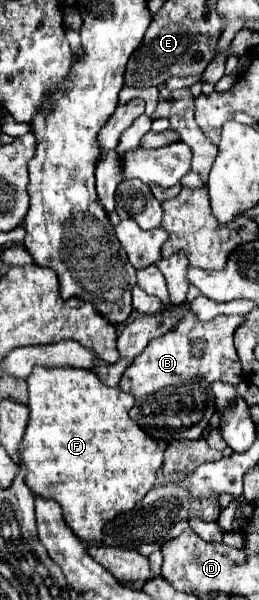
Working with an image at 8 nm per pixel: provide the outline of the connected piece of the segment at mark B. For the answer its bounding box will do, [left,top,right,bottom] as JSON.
[120,309,242,439]

